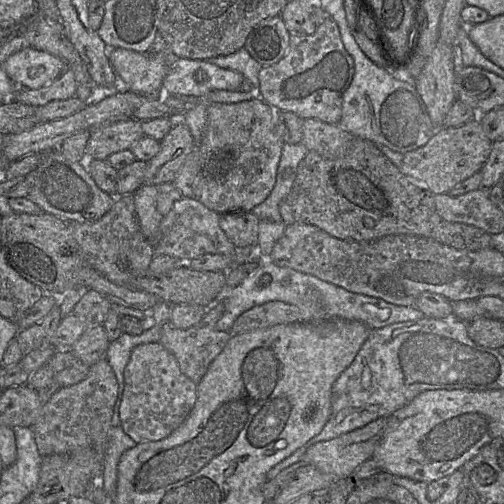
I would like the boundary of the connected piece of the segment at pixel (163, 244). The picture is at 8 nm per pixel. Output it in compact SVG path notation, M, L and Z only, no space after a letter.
M182 196L161 220L159 237L154 245L154 256L169 255L190 261L209 253L233 254L235 246L219 226L220 215L218 212L207 208L196 198Z

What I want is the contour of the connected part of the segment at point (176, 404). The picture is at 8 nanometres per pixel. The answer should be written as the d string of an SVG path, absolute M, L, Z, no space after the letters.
M159 342L138 345L124 369L120 426L136 444L161 440L185 420L196 399L197 384L181 372L171 352Z

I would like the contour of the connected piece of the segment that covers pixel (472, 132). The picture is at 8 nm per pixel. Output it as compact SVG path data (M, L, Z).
M479 119L461 126L441 127L424 146L404 154L400 171L422 184L433 195L445 194L481 170L489 157L492 143Z

